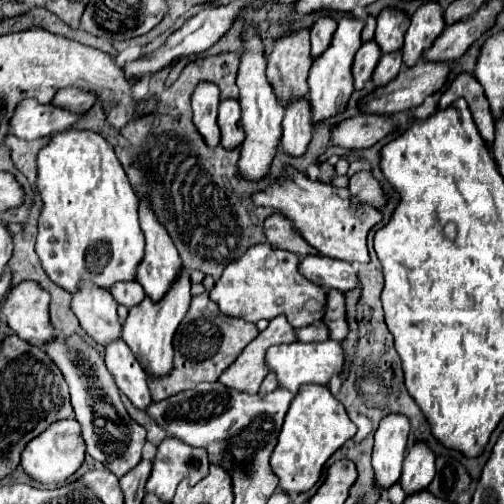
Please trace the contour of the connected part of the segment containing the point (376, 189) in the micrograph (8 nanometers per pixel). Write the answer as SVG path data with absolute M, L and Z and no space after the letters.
M356 172L350 178L348 192L354 204L368 204L372 208L382 208L386 204L386 196L380 188L380 182L374 180L370 172Z

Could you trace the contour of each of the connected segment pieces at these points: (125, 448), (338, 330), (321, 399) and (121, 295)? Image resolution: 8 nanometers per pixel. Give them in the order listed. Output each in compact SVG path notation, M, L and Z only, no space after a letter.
M70 334L66 338L54 338L44 344L44 352L62 370L72 396L74 416L82 426L82 438L86 442L86 452L102 462L110 472L122 478L130 468L134 468L142 458L142 446L146 442L146 428L130 418L122 400L120 388L114 376L104 364L104 358L94 346L88 346L80 334Z
M330 290L326 296L326 312L322 322L328 326L332 340L342 340L348 332L346 326L346 310L344 310L344 294L340 290Z
M306 384L294 396L286 418L284 428L278 436L278 444L270 458L272 470L280 478L280 488L284 492L306 492L310 490L322 474L326 460L356 434L354 422L348 418L342 402L322 384Z
M138 280L118 282L118 284L112 286L110 292L114 294L118 304L124 304L128 308L132 308L138 302L142 302L142 298L144 298L144 290L142 290L142 284L138 284Z

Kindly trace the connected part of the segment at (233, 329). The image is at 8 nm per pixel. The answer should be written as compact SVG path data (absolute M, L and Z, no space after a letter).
M200 294L192 298L190 310L180 322L174 334L174 366L166 376L150 376L148 374L148 388L152 400L164 400L182 390L196 388L200 382L216 382L218 376L236 360L240 350L258 336L256 324L244 320L232 320L218 312L218 306L208 298L208 294Z

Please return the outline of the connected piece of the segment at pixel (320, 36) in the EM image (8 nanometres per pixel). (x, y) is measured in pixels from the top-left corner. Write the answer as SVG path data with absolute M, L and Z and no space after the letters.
M324 14L324 16L320 16L320 18L314 22L314 26L312 26L312 30L310 30L312 58L320 56L320 54L326 50L326 46L328 46L330 40L332 40L334 30L336 30L336 20L334 20L330 14Z

